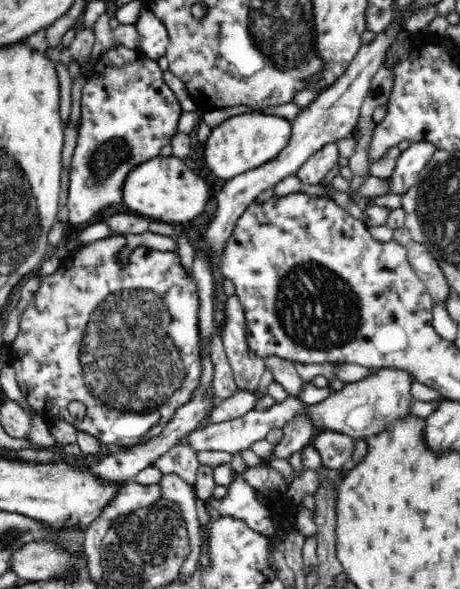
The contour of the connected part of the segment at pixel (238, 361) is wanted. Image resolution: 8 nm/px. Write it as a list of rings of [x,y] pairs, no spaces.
[[[237,295],[227,299],[225,307],[225,323],[220,337],[231,363],[236,386],[244,391],[257,391],[266,370],[266,362],[257,355],[250,354],[245,337],[245,314]]]

